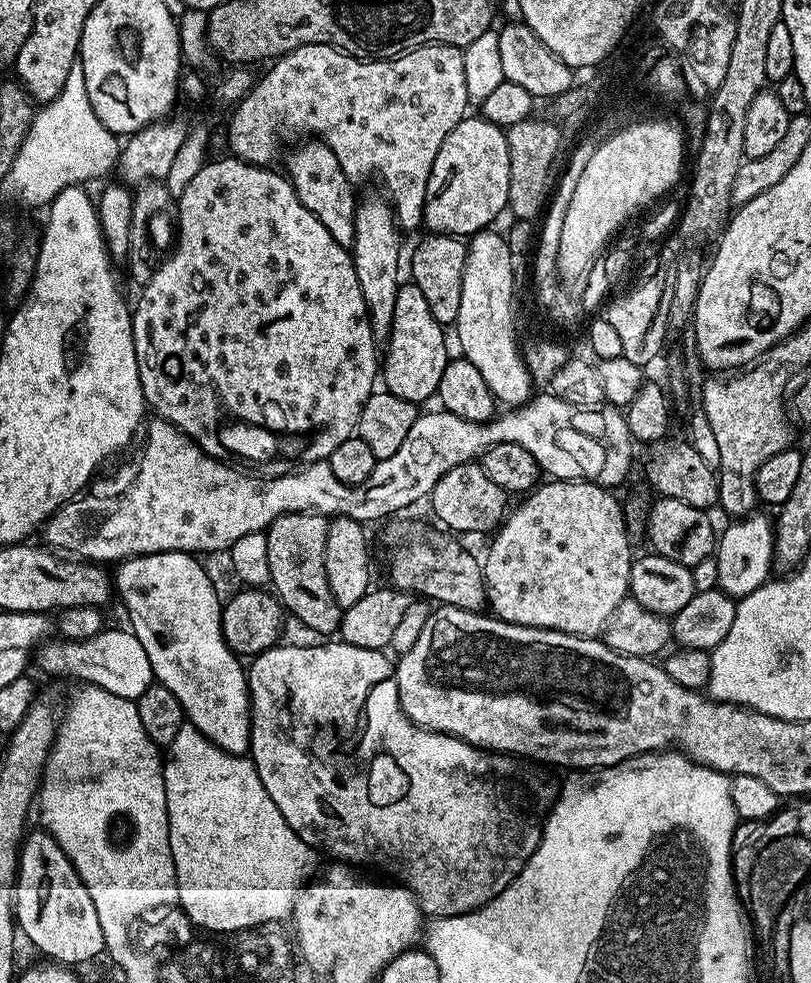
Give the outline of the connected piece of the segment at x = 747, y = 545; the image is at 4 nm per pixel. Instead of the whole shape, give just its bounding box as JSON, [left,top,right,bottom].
[714,514,776,598]

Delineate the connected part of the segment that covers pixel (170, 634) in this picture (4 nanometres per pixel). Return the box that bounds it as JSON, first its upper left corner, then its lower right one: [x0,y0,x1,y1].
[114,552,252,756]

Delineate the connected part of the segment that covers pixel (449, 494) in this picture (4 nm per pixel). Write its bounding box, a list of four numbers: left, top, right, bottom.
[430,462,510,533]

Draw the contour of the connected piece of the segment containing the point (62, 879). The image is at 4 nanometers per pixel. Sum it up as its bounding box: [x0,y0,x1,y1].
[14,831,105,966]

